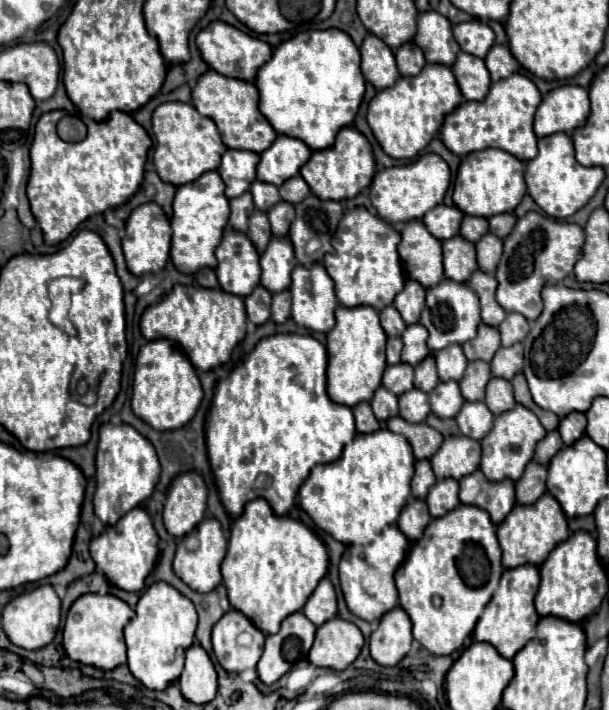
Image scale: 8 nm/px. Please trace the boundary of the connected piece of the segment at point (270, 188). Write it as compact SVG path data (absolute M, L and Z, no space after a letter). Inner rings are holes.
M254 181L254 185L250 185L250 193L254 197L254 205L260 211L268 211L270 207L274 207L280 201L278 187L276 185L266 185L264 181Z

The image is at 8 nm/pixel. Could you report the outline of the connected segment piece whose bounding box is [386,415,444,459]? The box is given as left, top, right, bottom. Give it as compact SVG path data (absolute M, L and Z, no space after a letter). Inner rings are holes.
M400 415L390 417L390 421L386 421L386 425L388 425L390 431L400 433L400 435L404 435L404 437L408 439L408 443L410 443L412 449L414 449L414 457L416 457L416 459L430 459L430 457L438 451L442 439L444 439L444 437L442 437L436 429L432 429L430 425L426 425L426 423L410 425L410 421L402 419Z

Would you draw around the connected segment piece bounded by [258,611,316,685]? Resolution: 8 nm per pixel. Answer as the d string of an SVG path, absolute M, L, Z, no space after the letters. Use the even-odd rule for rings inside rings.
M302 611L286 617L280 631L266 637L266 647L258 661L260 679L270 685L278 681L296 661L306 659L314 641L314 631L316 625Z

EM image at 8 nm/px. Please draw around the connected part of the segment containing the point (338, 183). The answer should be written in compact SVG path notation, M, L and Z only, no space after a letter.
M346 127L338 133L336 143L330 149L322 149L322 151L314 151L310 161L306 161L306 165L302 165L300 175L304 177L304 181L310 185L312 193L326 199L334 199L334 201L342 201L342 199L350 199L354 195L358 195L362 189L366 189L374 177L374 155L372 155L372 147L368 143L368 139L354 127Z

